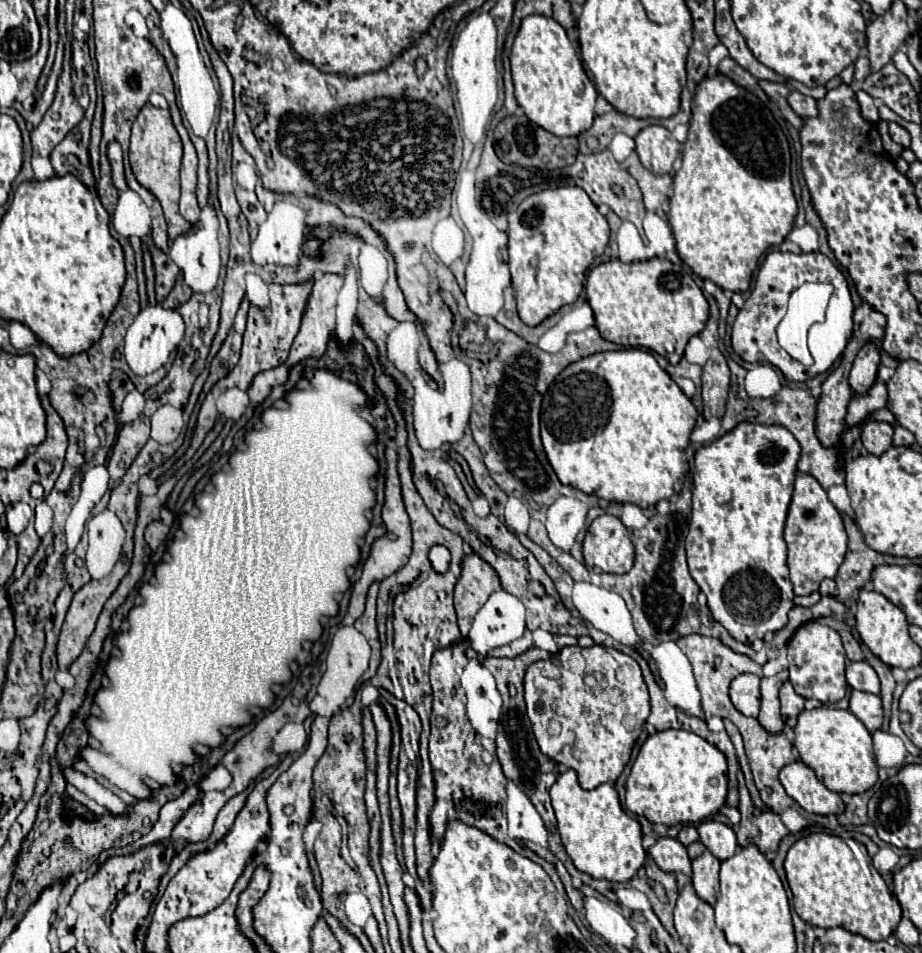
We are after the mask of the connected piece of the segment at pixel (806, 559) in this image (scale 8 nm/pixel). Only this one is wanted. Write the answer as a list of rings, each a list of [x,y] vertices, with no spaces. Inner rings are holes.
[[[797,474],[795,478],[795,490],[789,504],[783,536],[789,548],[787,564],[797,596],[809,596],[819,588],[821,580],[835,578],[847,550],[847,534],[837,508],[827,498],[827,492],[809,474]]]

